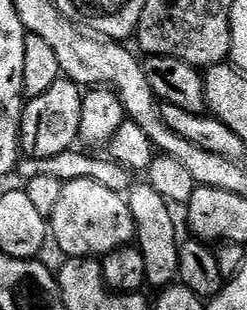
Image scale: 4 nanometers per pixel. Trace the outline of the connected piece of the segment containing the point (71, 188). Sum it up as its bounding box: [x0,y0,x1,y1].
[48,180,136,258]

